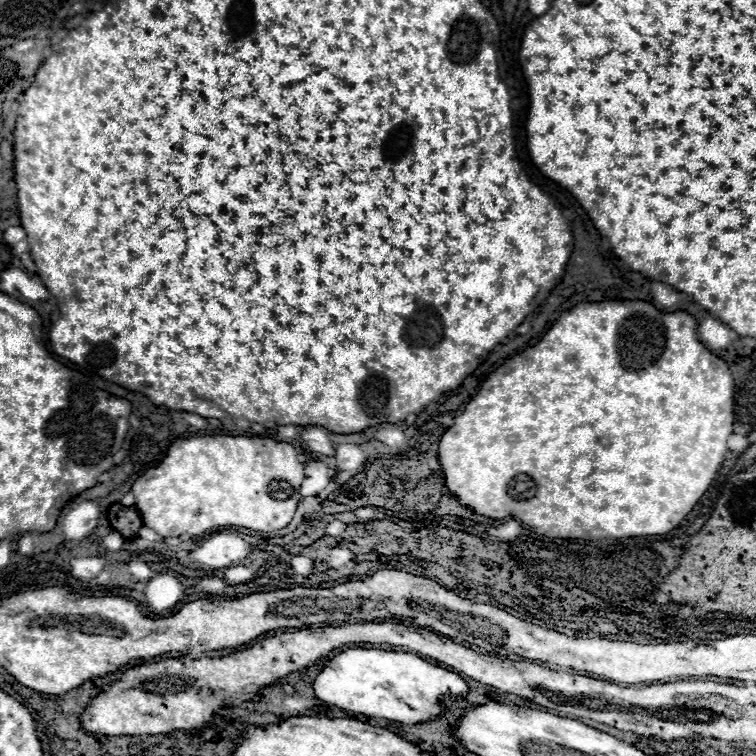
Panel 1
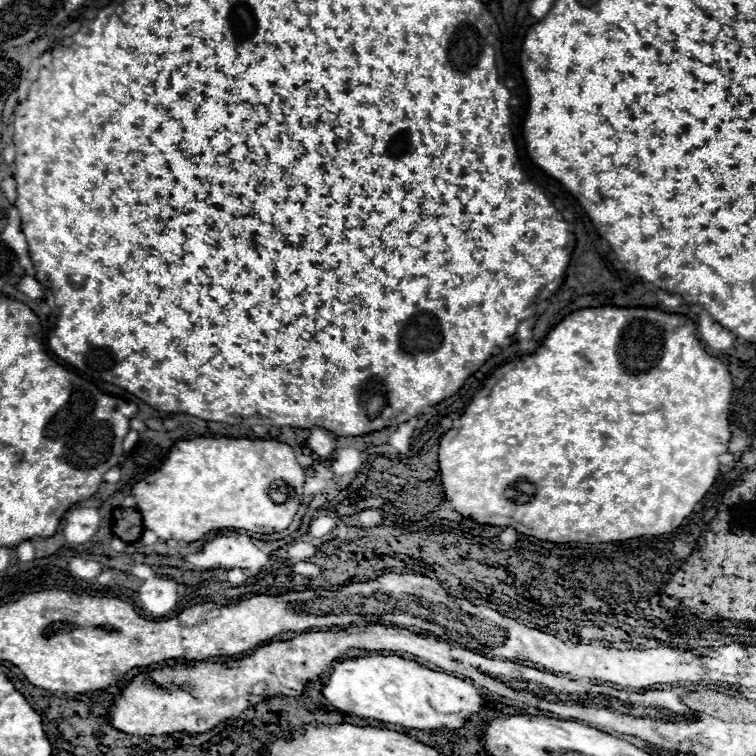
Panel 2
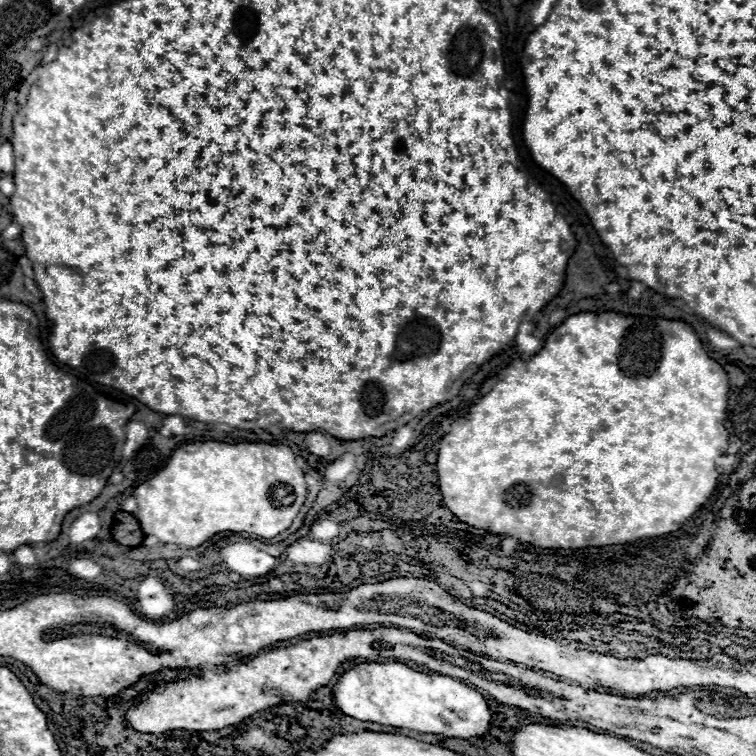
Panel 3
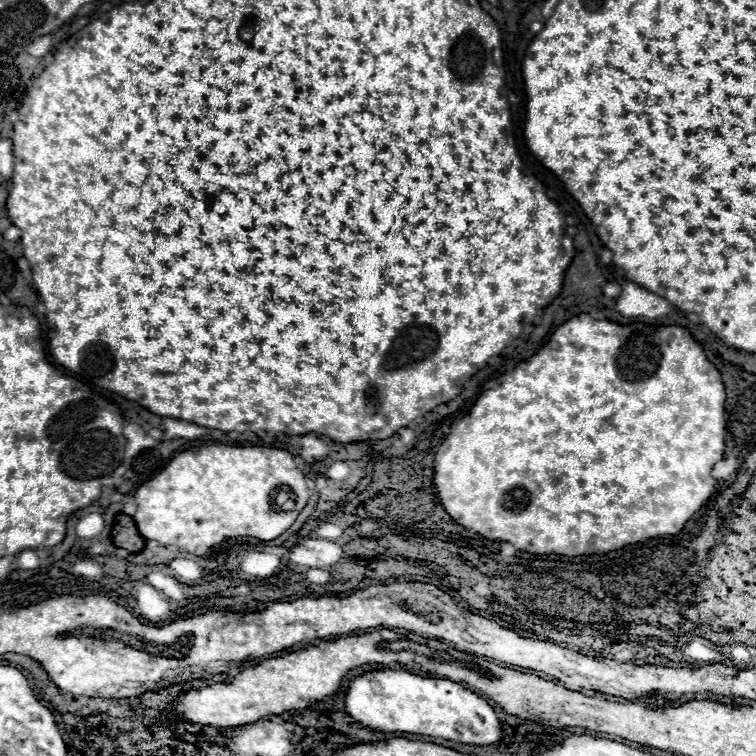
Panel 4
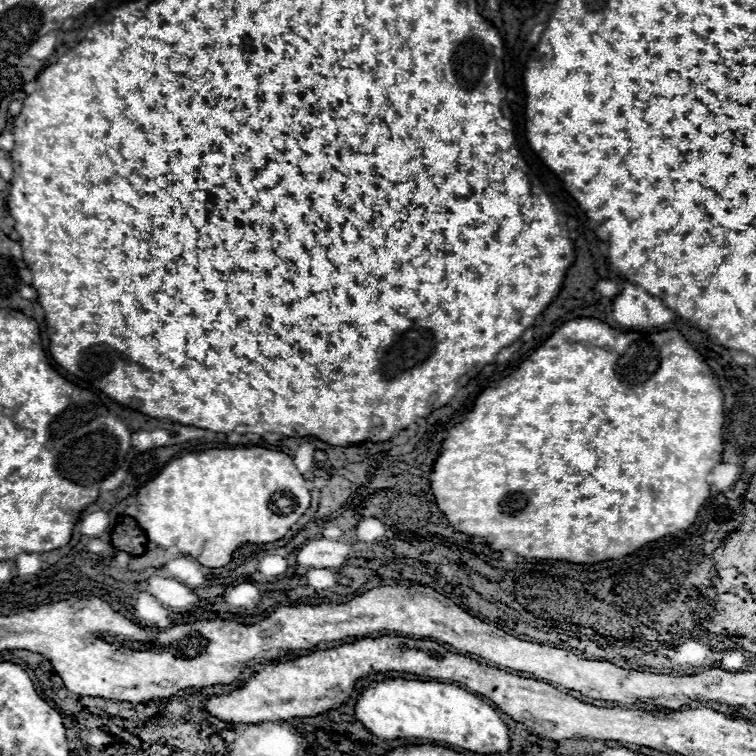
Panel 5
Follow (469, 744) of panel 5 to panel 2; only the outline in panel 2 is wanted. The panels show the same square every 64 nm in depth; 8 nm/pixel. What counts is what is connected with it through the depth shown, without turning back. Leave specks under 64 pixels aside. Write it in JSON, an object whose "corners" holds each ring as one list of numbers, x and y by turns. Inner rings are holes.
{"corners":[[370,654,340,660,322,686,322,694,342,712,418,730,460,730,482,710,480,692,472,684,400,656]]}

